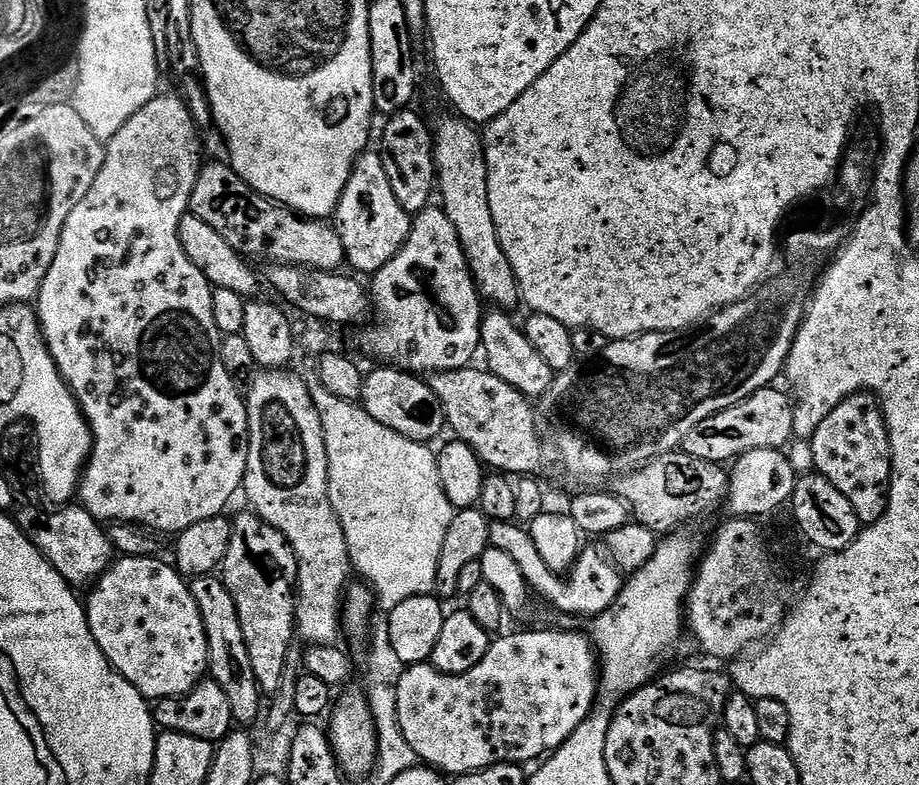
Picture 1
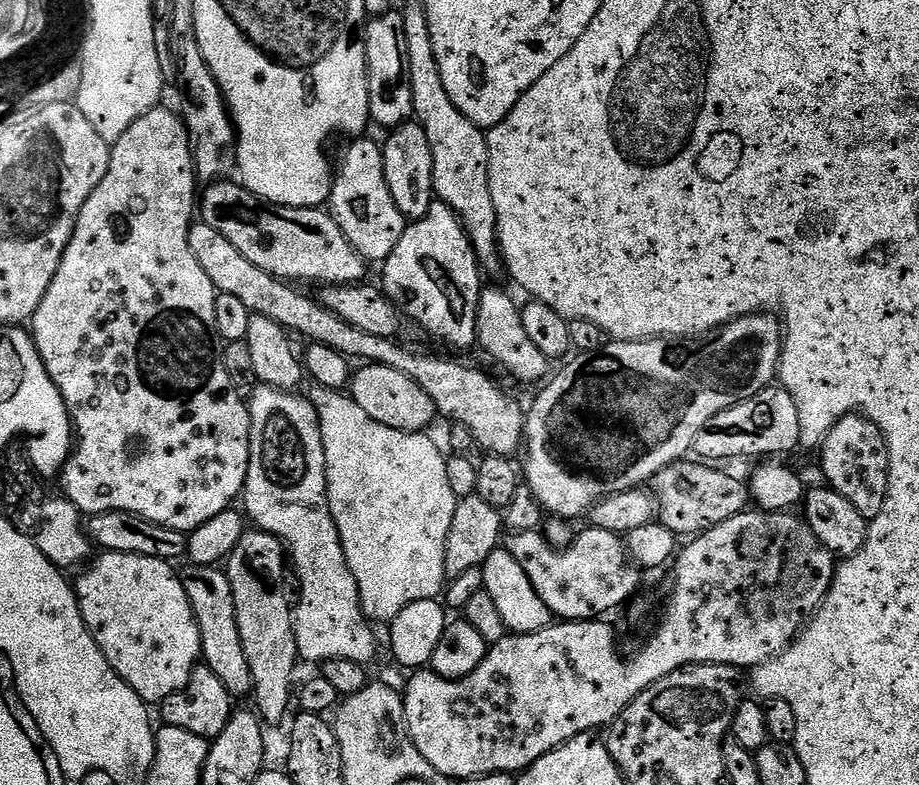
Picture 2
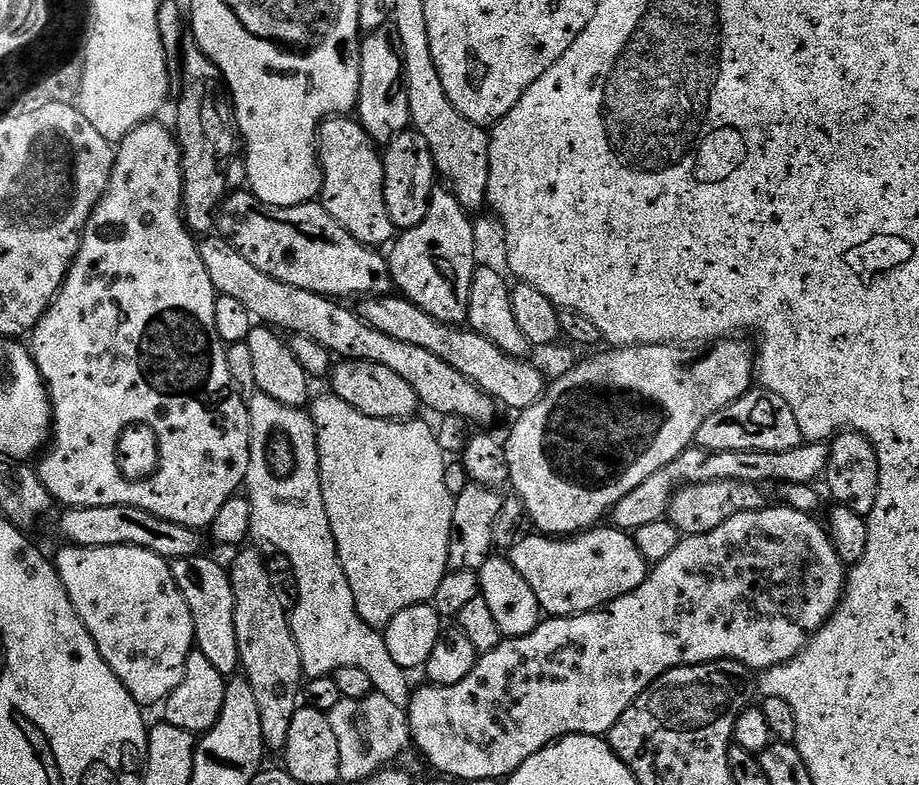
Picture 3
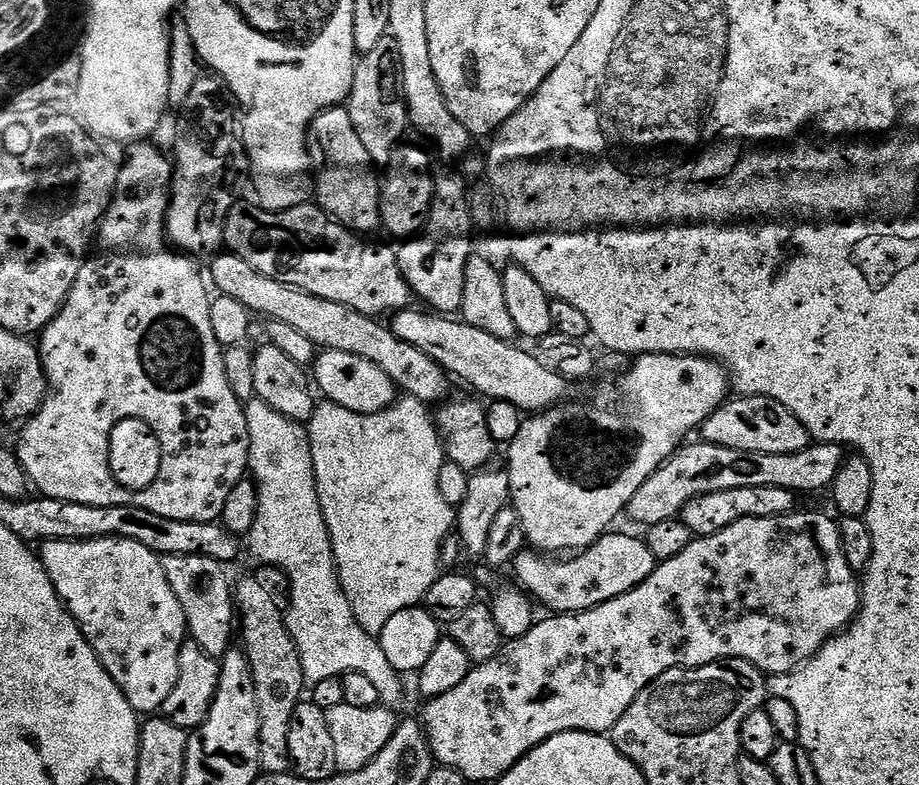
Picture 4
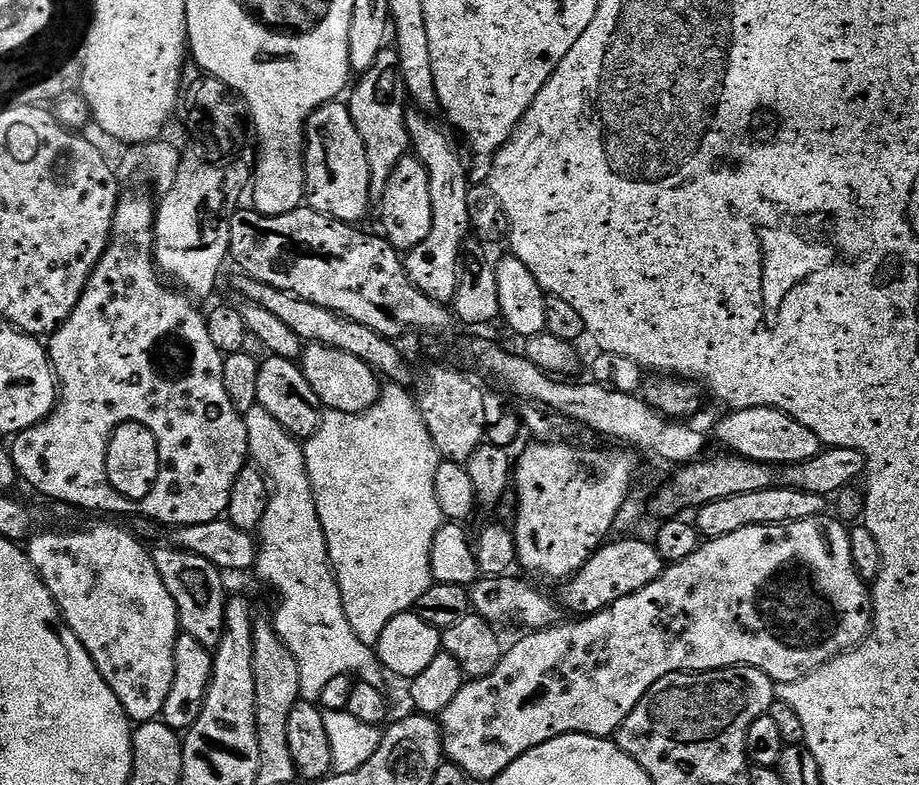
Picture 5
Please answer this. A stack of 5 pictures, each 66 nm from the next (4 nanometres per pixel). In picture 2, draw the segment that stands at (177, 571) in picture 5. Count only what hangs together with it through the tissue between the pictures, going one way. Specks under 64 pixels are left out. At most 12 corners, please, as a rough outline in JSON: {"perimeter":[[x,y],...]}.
{"perimeter":[[193,563],[179,578],[200,655],[232,697],[251,697],[227,571]]}

